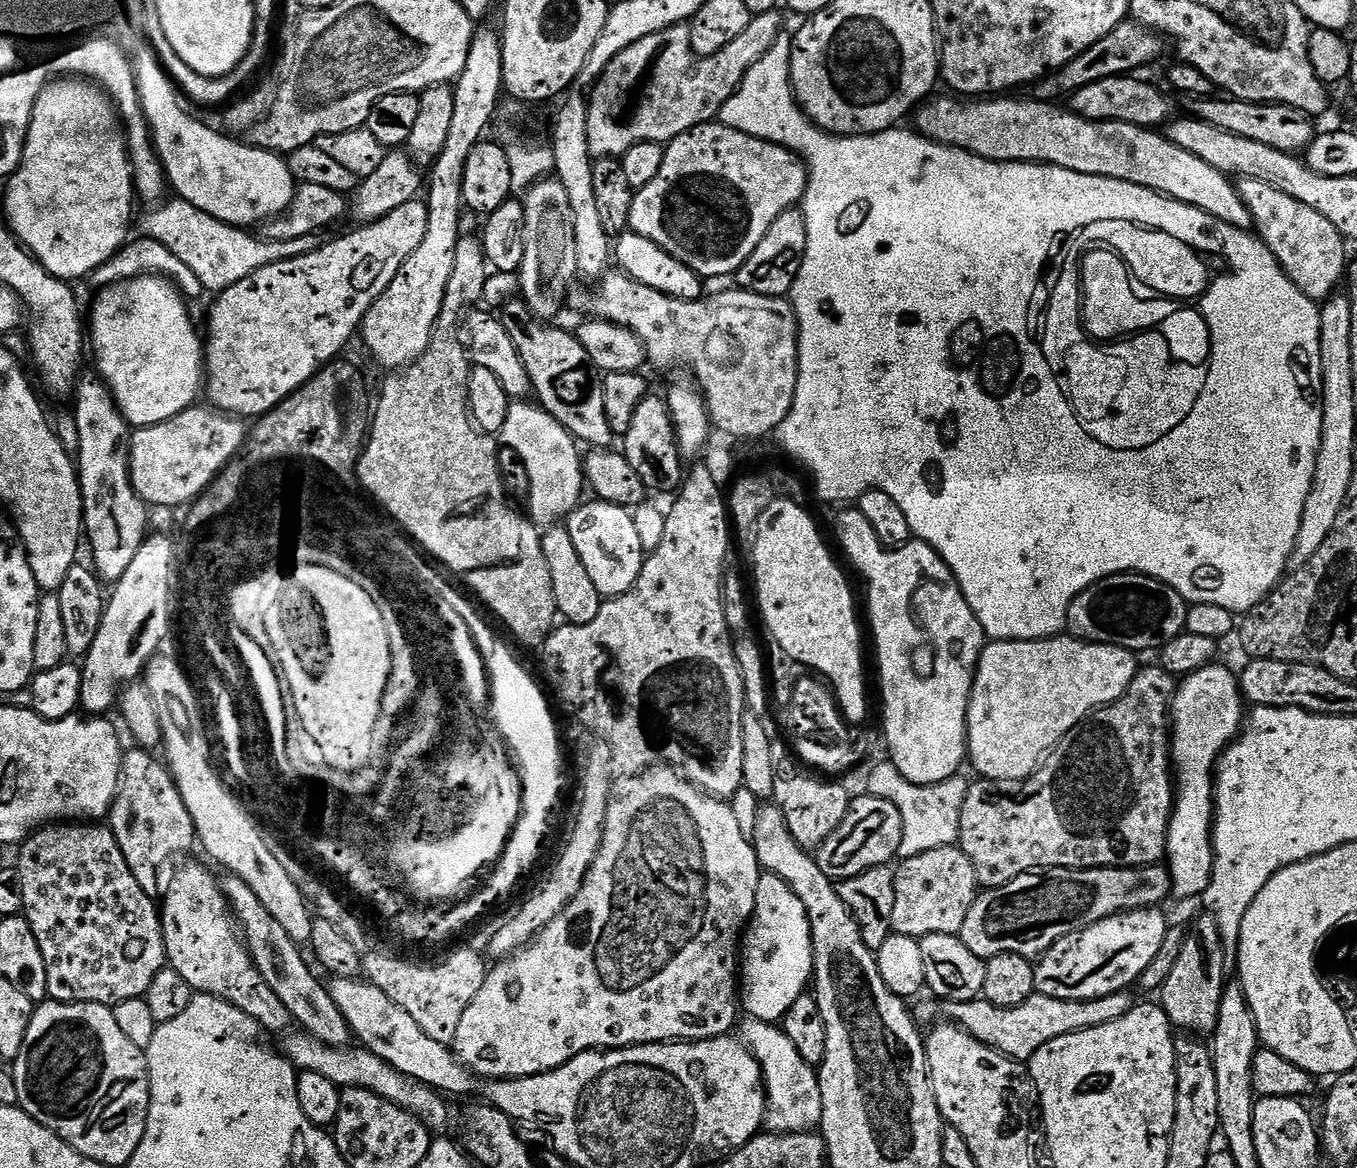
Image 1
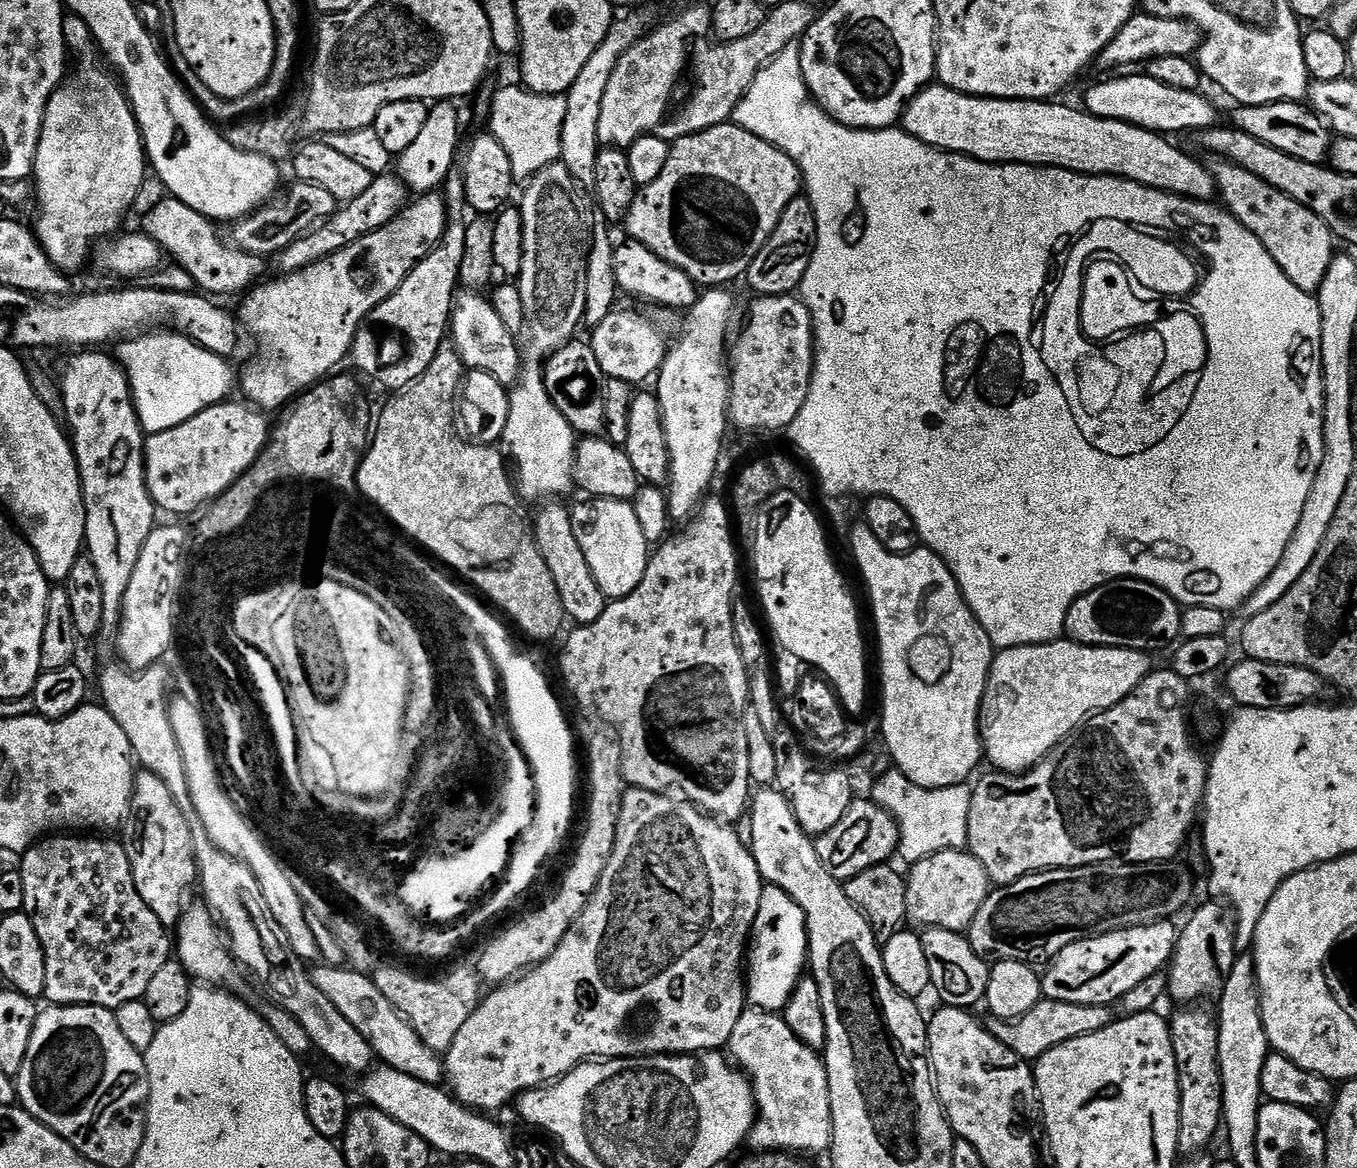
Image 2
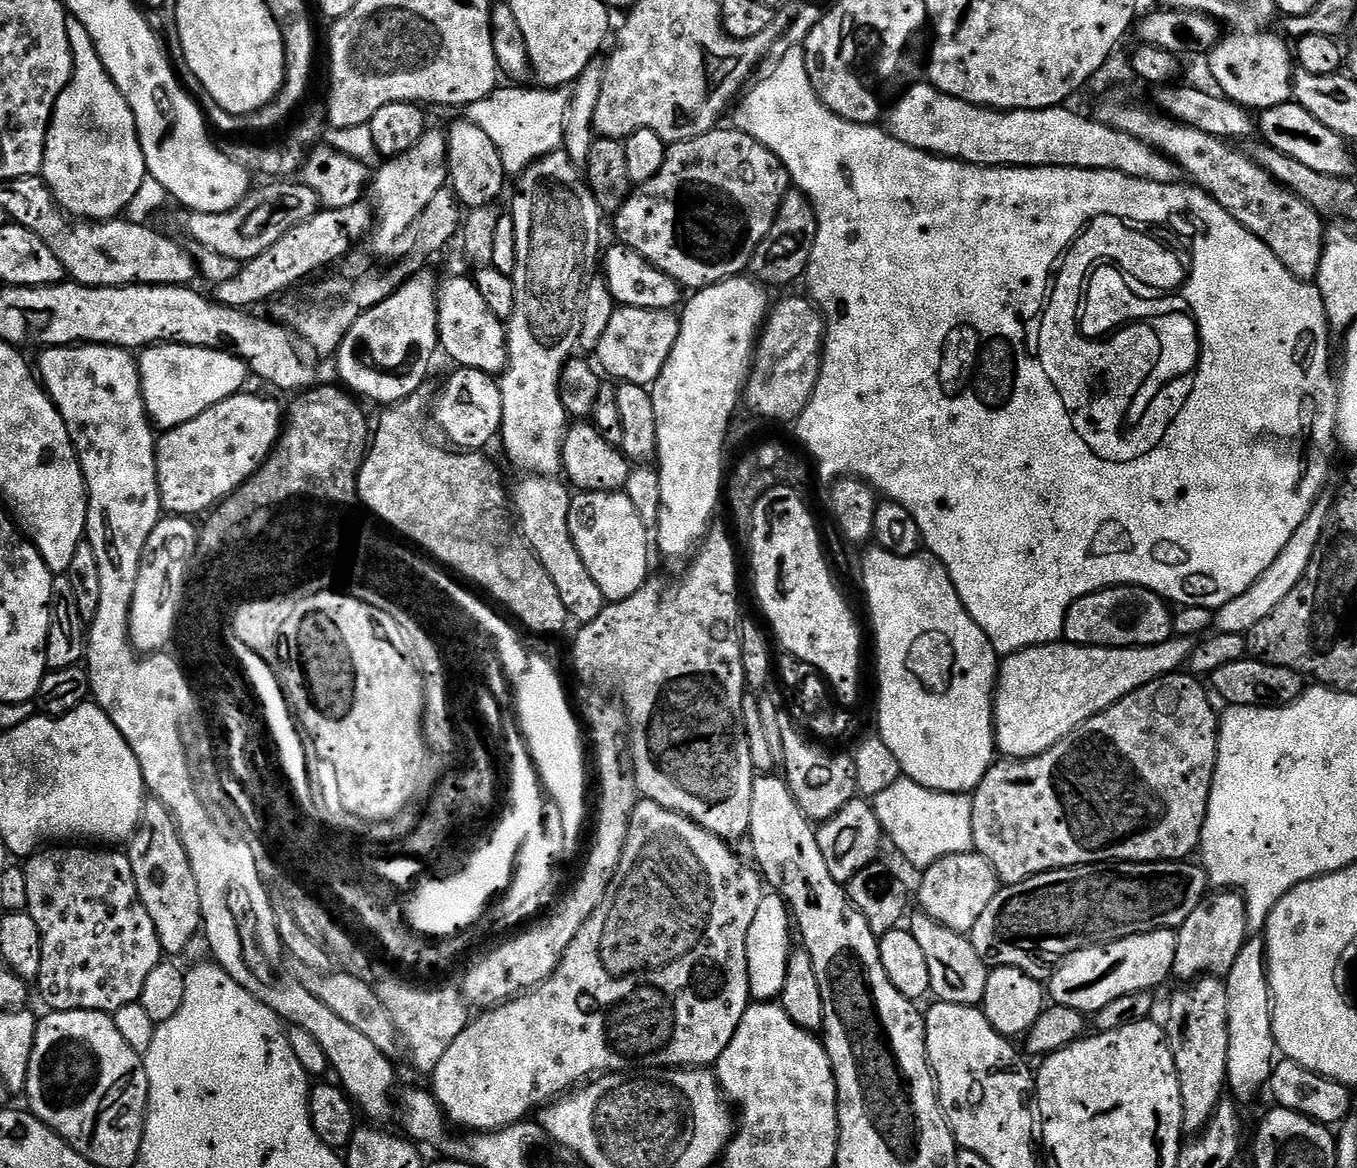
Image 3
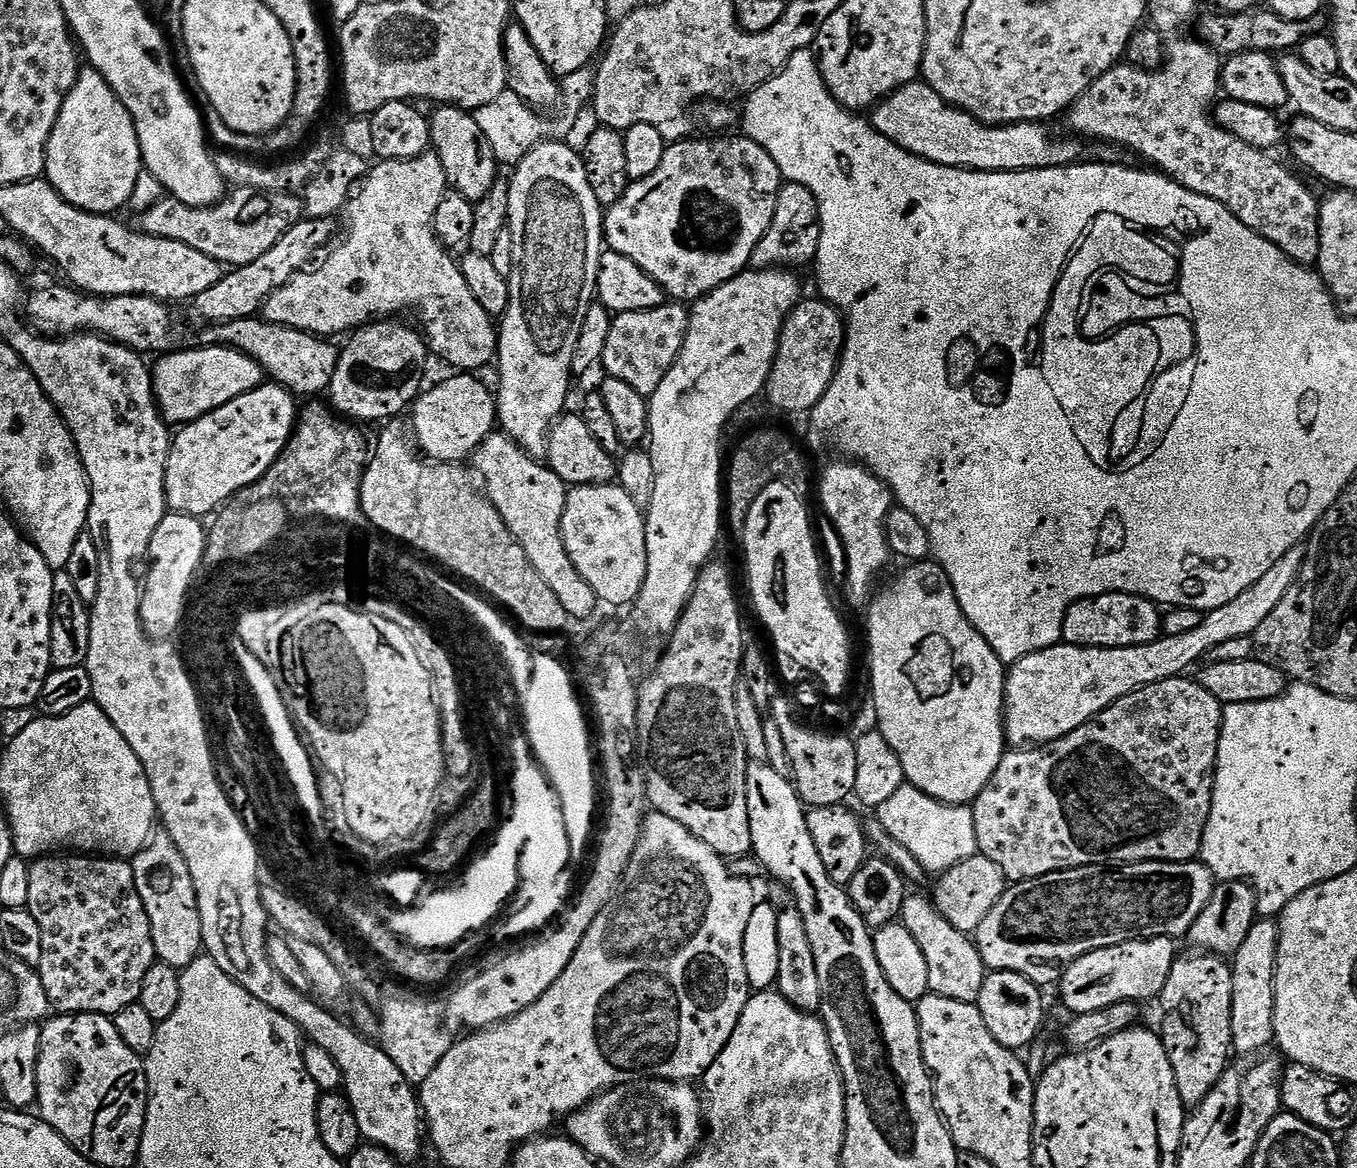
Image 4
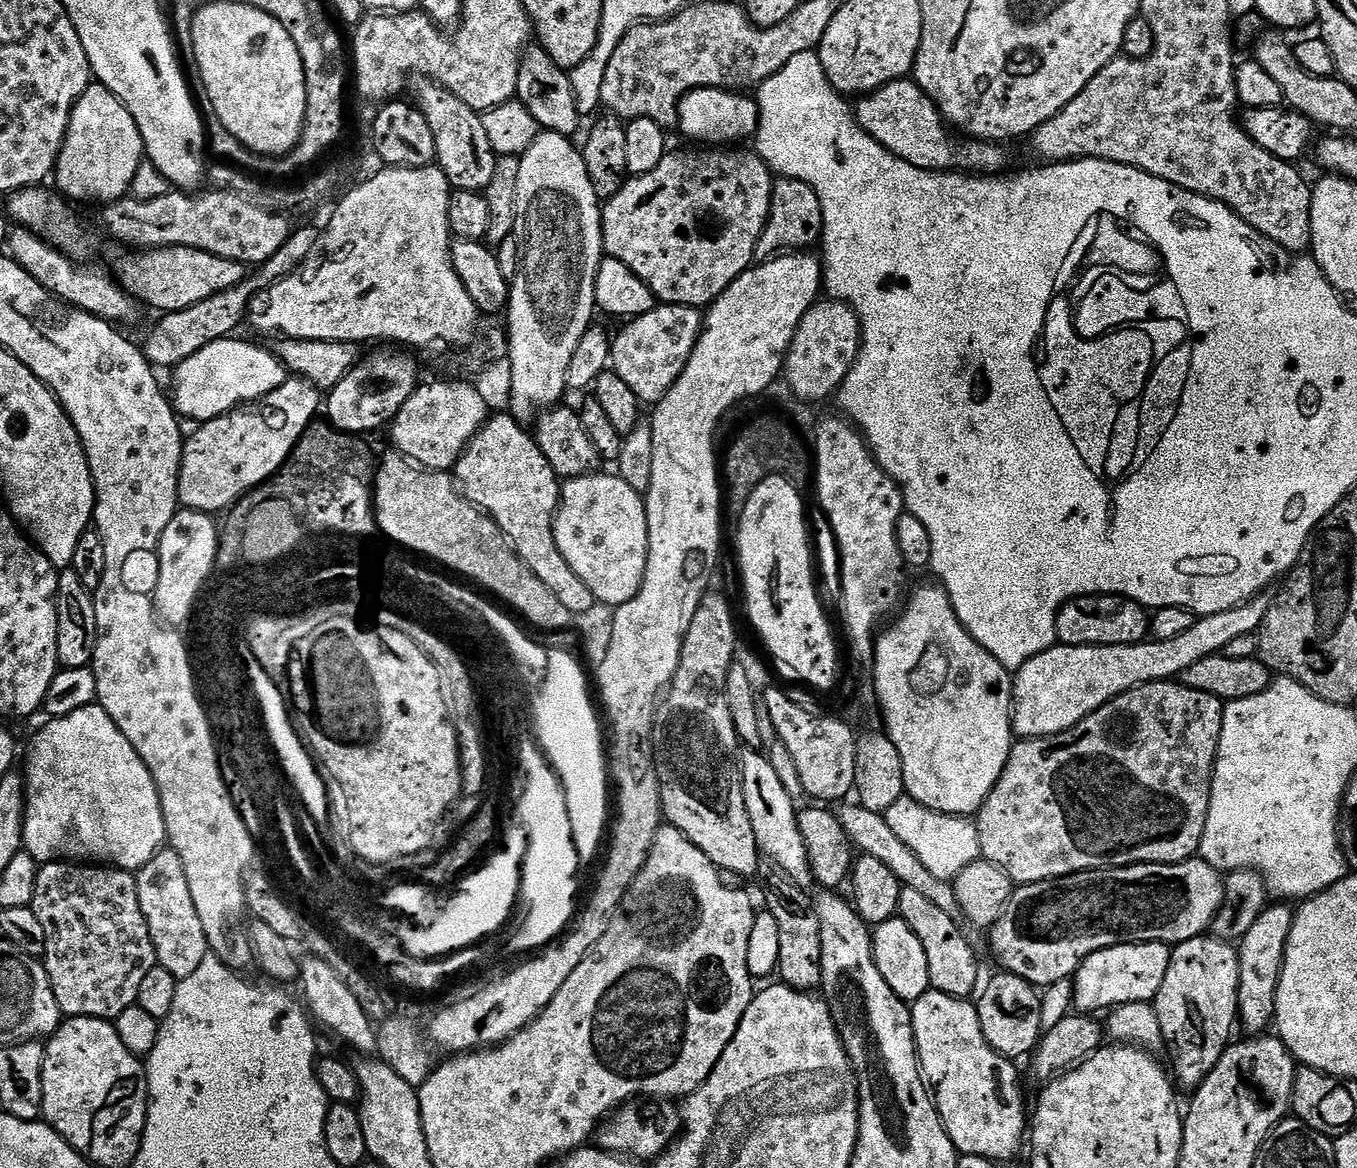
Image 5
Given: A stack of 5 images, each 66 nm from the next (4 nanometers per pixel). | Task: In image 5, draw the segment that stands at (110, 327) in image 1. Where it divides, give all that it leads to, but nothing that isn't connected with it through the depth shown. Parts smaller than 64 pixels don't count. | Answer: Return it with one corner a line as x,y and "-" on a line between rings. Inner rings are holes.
236,339
210,342
198,350
198,354
176,365
171,373
170,399
177,417
203,422
227,416
235,408
255,405
256,401
270,394
270,390
278,390
278,386
284,384
286,369
275,351
268,349
267,352
256,344

